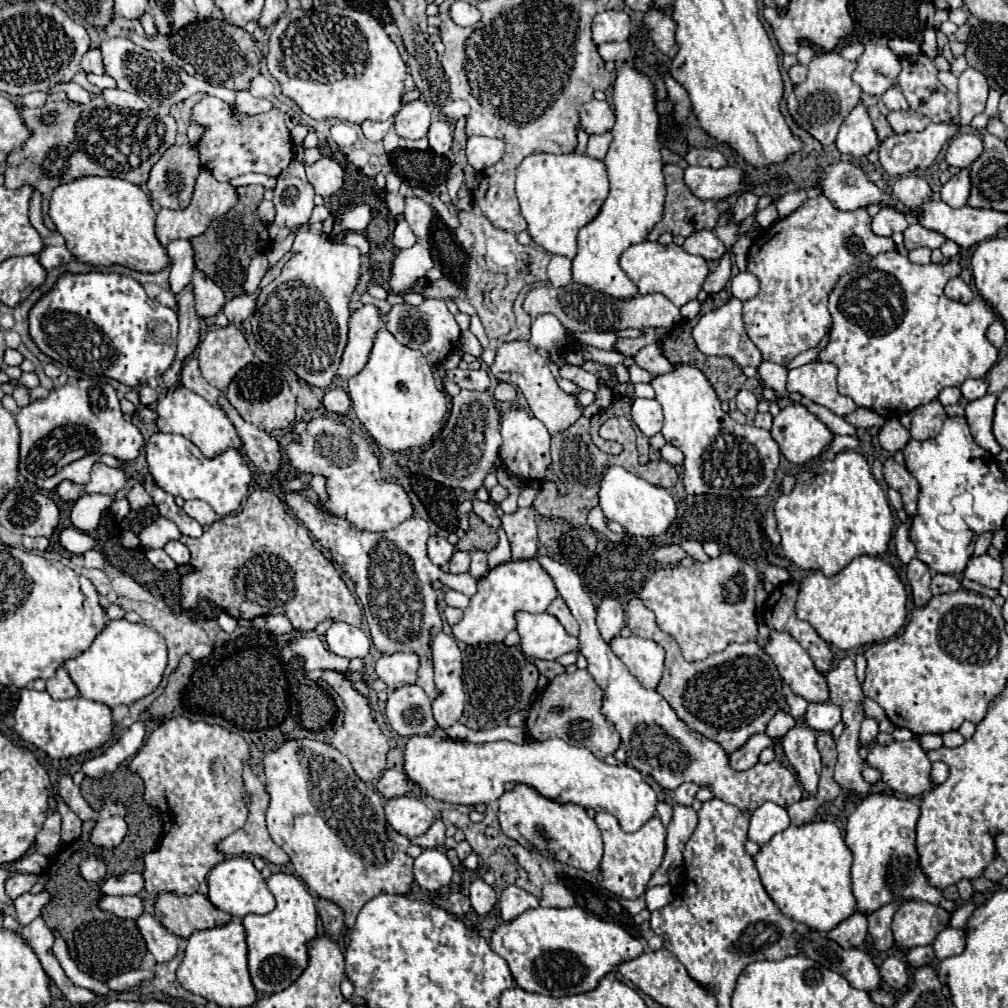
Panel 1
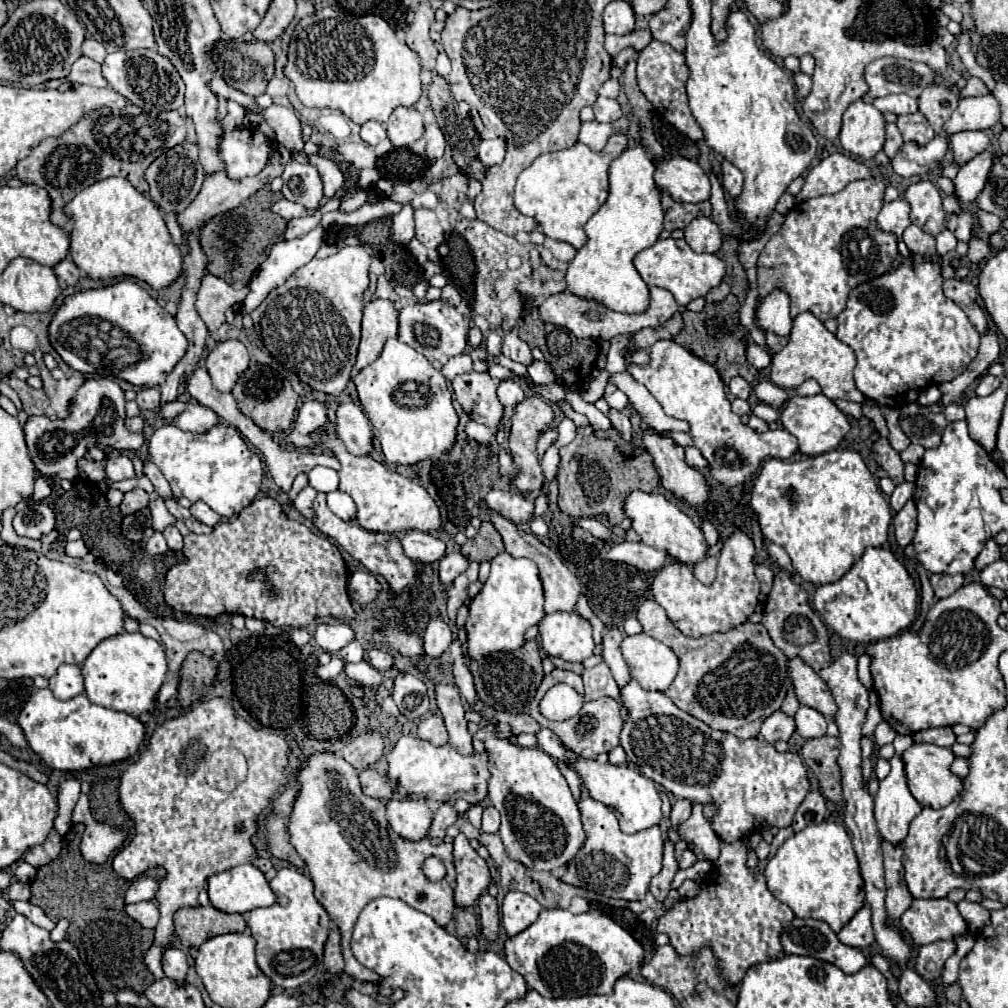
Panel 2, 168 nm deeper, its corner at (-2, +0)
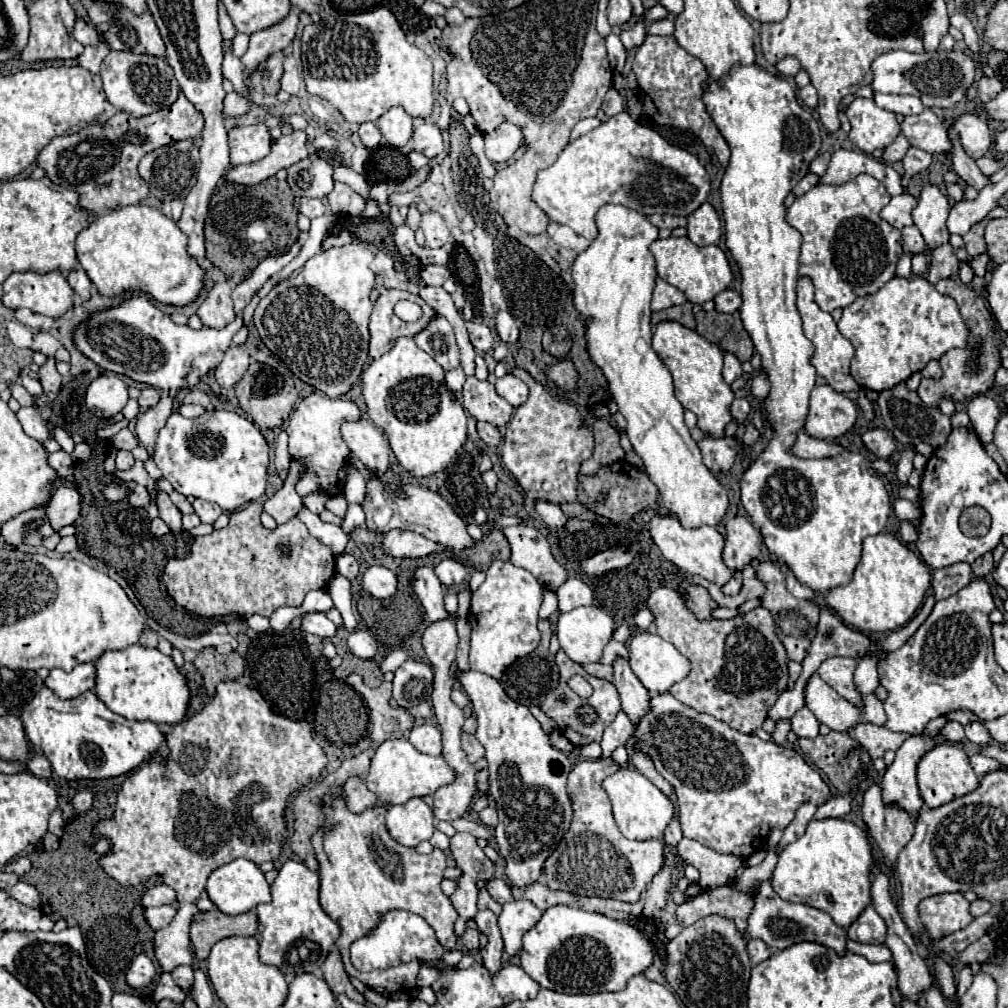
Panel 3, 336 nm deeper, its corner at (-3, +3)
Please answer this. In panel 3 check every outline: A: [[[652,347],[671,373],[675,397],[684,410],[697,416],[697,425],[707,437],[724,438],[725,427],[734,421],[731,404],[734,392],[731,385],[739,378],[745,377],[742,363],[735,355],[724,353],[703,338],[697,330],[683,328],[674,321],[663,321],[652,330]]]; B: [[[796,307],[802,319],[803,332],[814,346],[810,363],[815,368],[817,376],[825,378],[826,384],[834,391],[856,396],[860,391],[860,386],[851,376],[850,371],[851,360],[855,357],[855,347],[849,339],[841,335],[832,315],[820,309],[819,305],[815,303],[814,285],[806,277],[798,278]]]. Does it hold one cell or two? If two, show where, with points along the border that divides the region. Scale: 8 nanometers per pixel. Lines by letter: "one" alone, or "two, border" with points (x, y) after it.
A: two, border (724, 353), (721, 374), (722, 378), (730, 386)
B: one

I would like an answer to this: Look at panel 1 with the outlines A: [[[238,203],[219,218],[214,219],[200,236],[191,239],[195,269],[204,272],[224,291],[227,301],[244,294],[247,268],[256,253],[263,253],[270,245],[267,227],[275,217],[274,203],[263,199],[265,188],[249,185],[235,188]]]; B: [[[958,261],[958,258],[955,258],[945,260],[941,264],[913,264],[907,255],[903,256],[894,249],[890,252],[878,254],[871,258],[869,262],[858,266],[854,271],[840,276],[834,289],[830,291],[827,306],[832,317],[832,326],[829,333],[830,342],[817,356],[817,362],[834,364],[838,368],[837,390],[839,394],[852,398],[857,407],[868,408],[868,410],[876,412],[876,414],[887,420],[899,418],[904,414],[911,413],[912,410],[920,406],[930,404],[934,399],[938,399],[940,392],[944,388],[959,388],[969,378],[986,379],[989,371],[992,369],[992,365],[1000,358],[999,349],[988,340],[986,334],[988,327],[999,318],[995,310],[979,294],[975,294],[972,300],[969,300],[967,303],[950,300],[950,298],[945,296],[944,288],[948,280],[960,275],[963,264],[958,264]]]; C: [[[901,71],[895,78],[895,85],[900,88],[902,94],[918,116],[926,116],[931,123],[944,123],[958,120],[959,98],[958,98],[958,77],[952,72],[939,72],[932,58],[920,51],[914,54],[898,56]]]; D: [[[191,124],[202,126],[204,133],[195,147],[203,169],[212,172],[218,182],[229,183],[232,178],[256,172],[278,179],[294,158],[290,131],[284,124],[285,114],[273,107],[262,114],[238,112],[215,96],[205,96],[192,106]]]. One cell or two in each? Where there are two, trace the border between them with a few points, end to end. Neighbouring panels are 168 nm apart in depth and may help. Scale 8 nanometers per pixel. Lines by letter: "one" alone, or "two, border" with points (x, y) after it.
A: two, border (262, 198), (256, 207), (256, 214), (267, 226)
B: one
C: two, border (939, 72), (937, 78), (956, 94)
D: one

